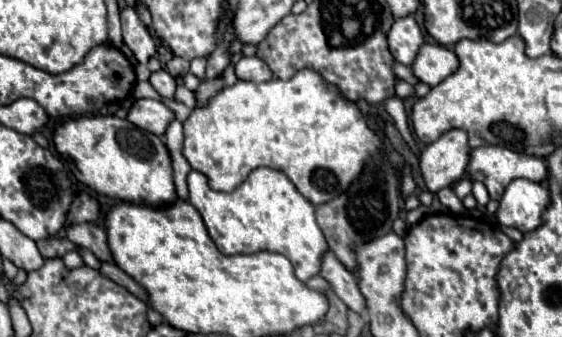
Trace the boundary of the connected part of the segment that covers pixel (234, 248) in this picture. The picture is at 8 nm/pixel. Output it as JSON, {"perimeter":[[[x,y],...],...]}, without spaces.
{"perimeter":[[[255,168],[247,180],[231,192],[213,192],[207,178],[195,170],[189,172],[187,182],[189,202],[201,214],[207,232],[221,254],[253,254],[269,250],[289,258],[295,276],[301,282],[319,274],[327,242],[315,222],[315,206],[297,192],[283,172],[273,168]]]}

